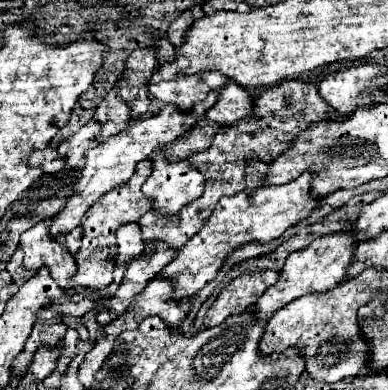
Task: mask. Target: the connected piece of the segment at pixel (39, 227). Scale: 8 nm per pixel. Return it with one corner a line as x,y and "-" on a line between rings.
41,220
39,224
35,224
27,232
23,232
19,246
25,254
23,266
27,270
47,266
51,270
51,276
57,280
57,284
61,288
73,288
75,292
81,294
81,288
77,288
69,280
73,276
73,272
77,270
75,260
73,260
71,252
57,238
53,238
49,234
49,226
45,220

